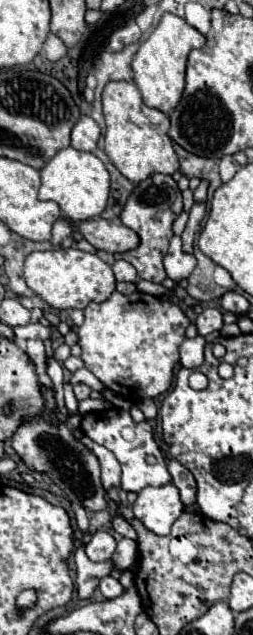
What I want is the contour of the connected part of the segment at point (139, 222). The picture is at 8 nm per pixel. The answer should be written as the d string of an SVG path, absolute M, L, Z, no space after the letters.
M154 174L148 180L140 182L134 192L130 194L120 220L124 226L132 228L138 236L140 236L140 246L136 250L128 250L124 254L116 254L116 258L130 262L136 270L138 276L142 280L150 280L150 282L164 282L166 272L164 272L164 264L162 258L166 254L166 248L170 244L172 234L172 222L176 220L176 216L182 212L182 194L180 188L176 184L176 180L172 176L166 174Z

